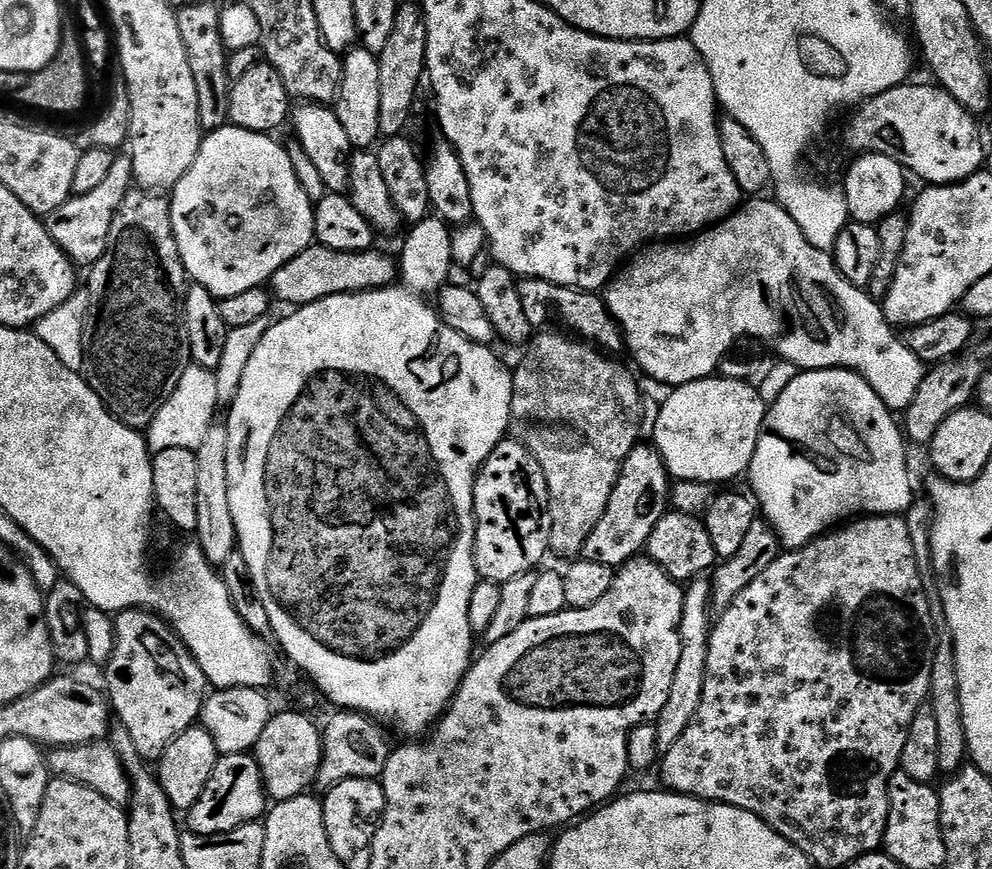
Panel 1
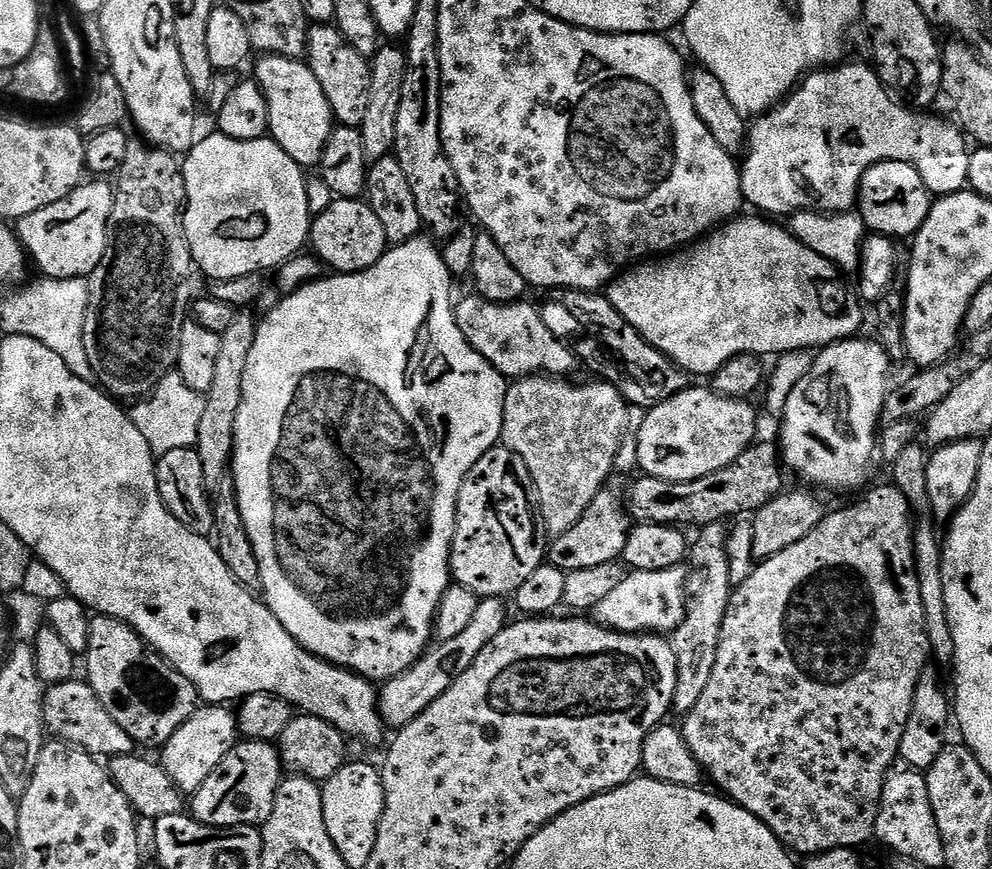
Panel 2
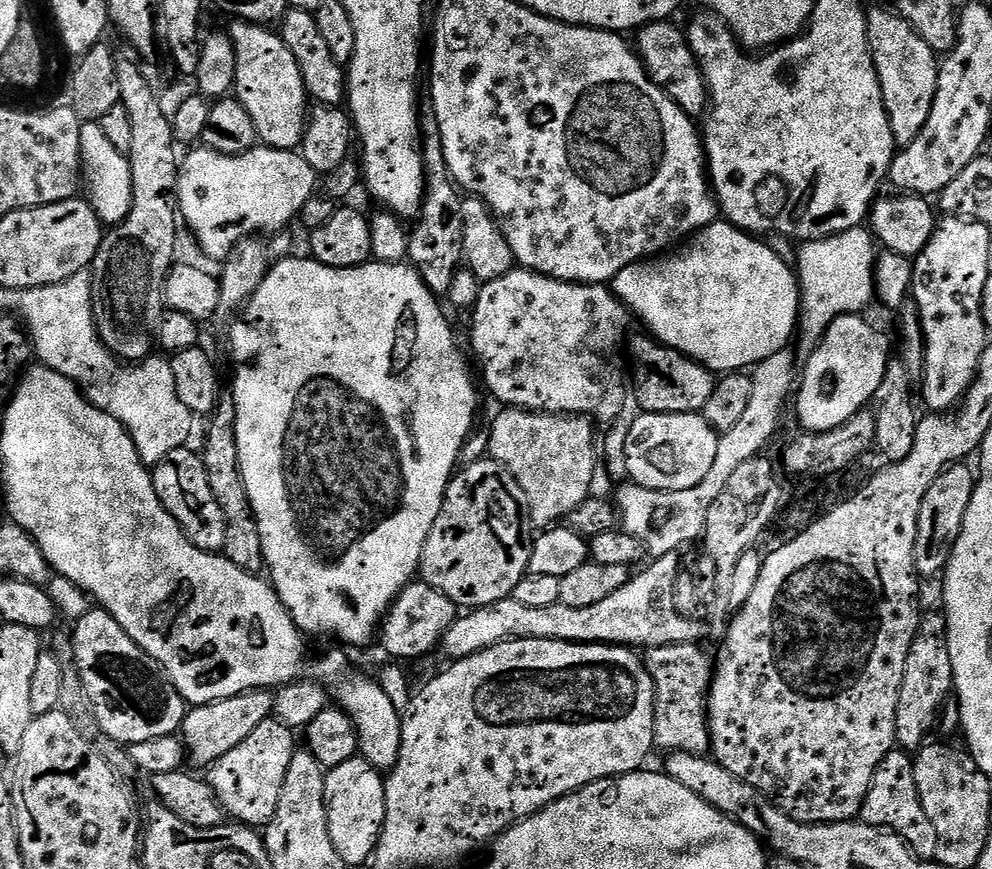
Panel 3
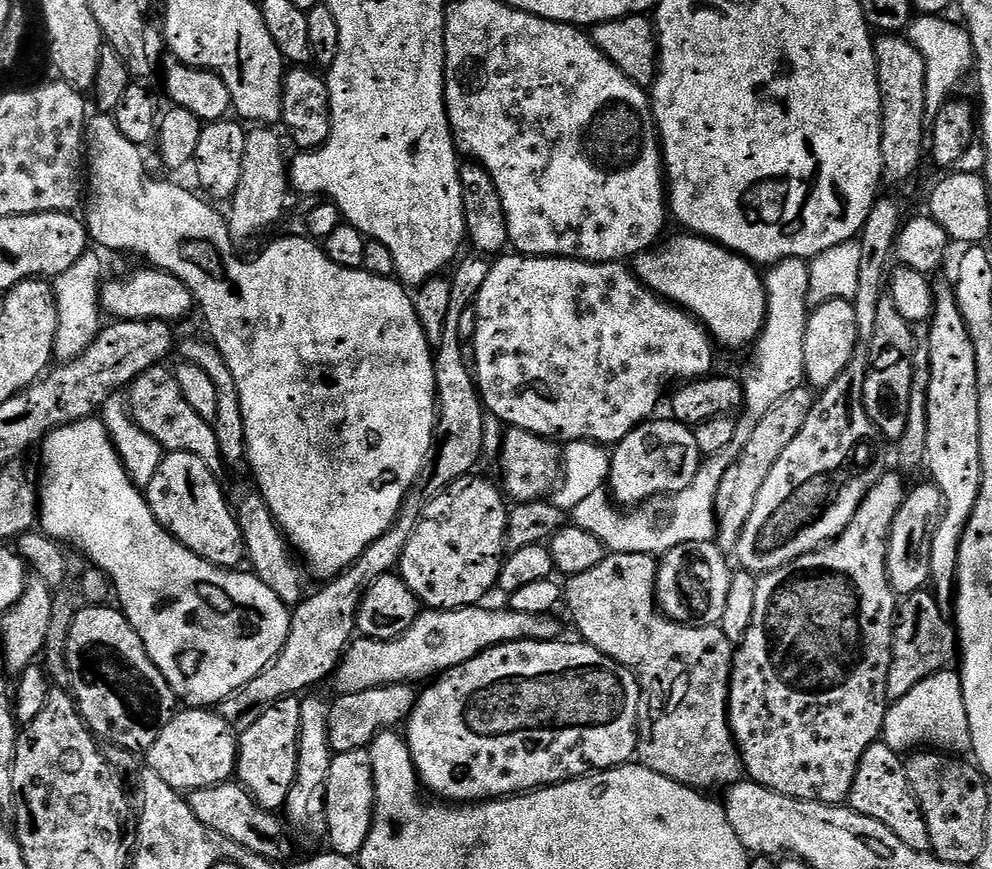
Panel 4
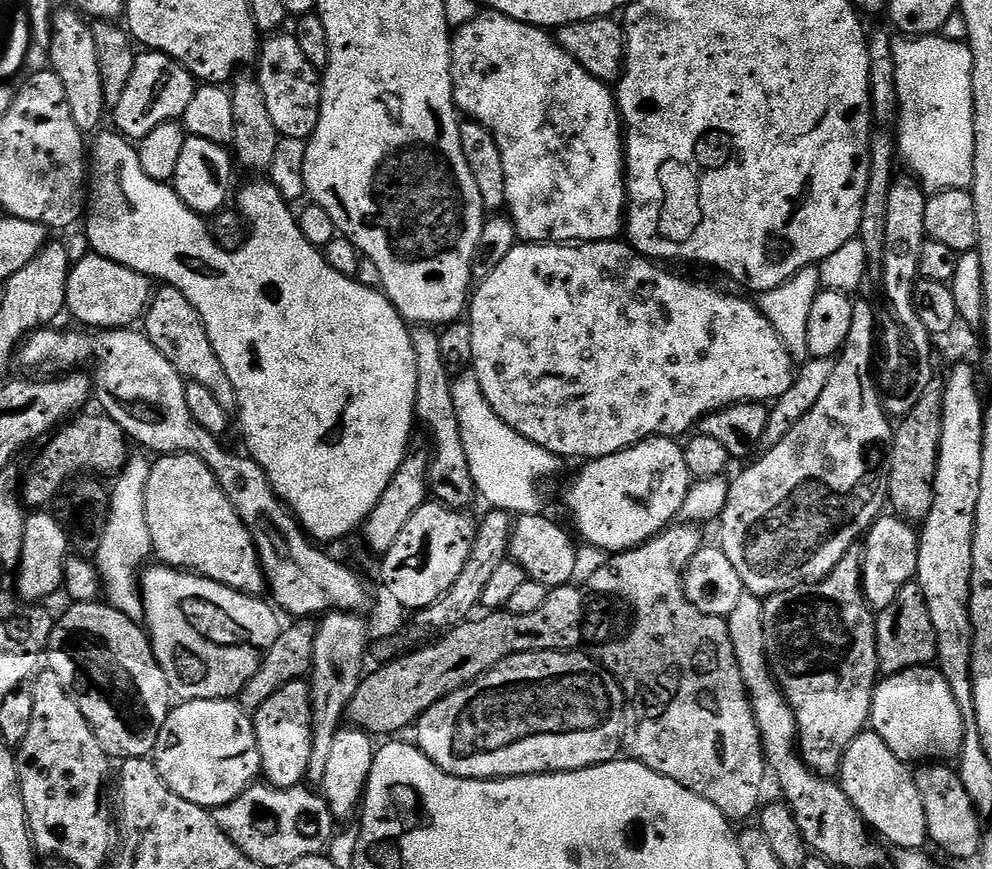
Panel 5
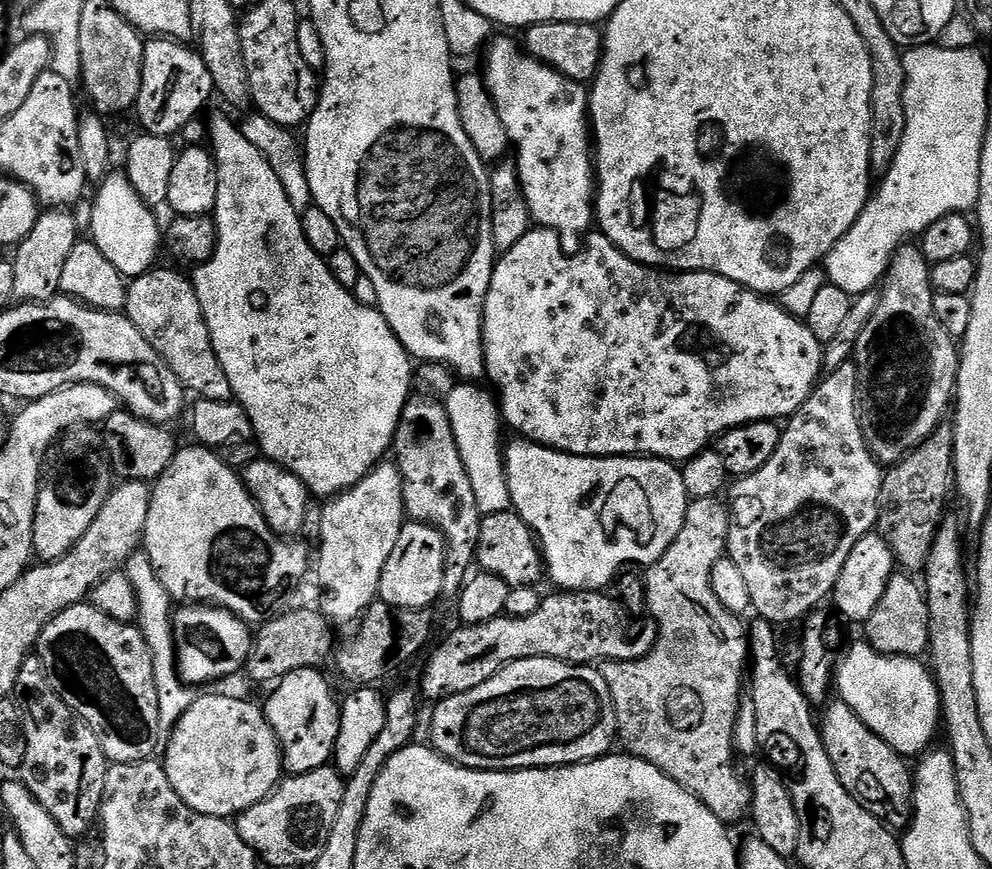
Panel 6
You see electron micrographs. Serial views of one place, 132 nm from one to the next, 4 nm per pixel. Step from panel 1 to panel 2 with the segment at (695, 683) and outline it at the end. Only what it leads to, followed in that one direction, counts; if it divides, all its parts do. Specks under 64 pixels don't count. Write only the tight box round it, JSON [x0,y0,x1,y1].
[670,522,734,718]

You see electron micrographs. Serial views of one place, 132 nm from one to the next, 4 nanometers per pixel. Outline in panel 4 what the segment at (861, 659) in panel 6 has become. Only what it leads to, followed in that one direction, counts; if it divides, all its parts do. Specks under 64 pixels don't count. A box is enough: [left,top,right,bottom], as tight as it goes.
[882,670,972,754]

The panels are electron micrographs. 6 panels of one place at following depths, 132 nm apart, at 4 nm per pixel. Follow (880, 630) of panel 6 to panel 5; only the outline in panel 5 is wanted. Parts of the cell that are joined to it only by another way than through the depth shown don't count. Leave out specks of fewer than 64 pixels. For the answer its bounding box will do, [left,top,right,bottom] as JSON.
[876,584,938,677]

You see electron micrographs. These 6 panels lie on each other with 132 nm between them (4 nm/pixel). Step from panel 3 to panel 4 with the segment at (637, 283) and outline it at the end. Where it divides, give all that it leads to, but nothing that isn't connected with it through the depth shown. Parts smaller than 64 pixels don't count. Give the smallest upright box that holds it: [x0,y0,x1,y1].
[630,235,768,348]

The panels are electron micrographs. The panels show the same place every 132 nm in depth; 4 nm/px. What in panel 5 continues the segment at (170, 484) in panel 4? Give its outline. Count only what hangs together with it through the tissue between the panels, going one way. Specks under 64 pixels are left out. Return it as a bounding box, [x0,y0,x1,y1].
[146,454,266,597]

